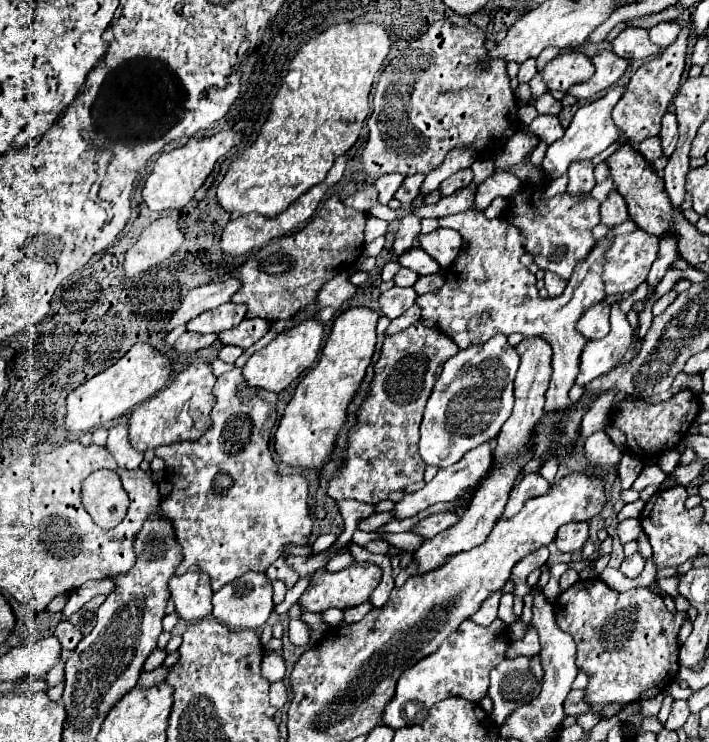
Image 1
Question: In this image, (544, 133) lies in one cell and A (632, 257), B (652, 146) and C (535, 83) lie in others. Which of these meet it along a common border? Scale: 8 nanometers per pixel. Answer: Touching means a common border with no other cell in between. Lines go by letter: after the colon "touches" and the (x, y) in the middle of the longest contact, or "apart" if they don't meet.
A: apart
B: apart
C: apart

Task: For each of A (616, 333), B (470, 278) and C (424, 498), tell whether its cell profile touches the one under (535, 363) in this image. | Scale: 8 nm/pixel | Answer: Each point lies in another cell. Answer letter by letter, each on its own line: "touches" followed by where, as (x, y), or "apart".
A: apart
B: touches (550, 366)
C: touches (488, 471)

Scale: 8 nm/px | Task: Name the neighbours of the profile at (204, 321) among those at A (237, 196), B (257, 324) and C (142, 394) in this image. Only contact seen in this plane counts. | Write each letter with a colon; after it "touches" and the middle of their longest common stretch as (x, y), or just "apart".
A: apart
B: touches (231, 328)
C: apart

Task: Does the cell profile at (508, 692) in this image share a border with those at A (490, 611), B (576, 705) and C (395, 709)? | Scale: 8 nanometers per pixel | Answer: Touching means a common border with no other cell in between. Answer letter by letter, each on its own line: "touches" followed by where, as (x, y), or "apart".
A: apart
B: apart
C: touches (490, 673)

